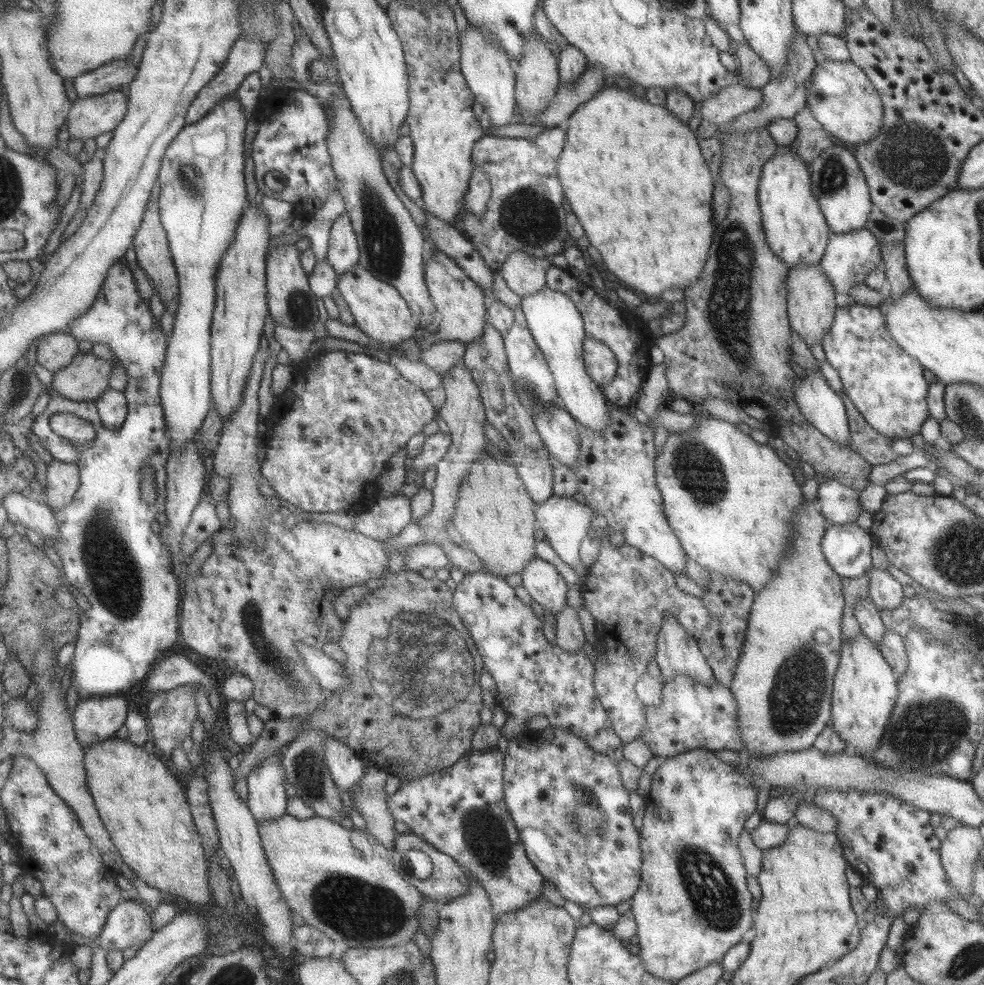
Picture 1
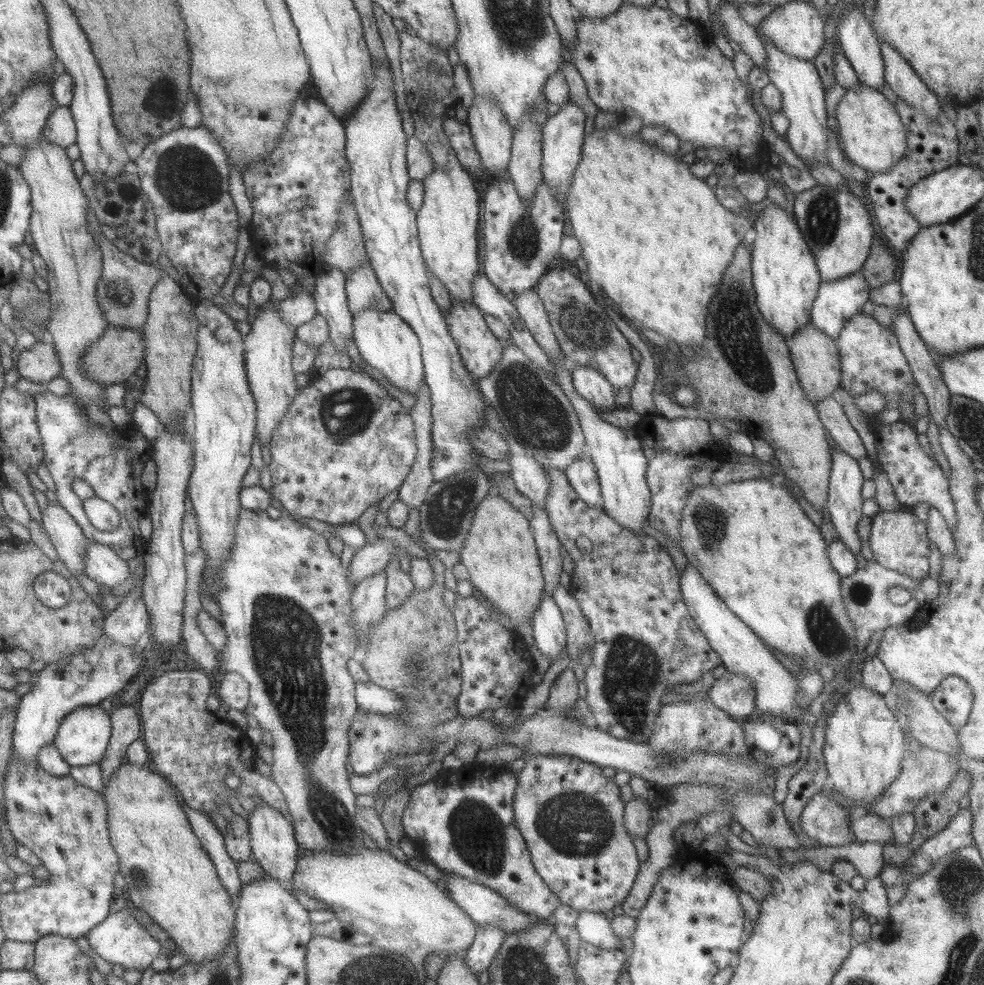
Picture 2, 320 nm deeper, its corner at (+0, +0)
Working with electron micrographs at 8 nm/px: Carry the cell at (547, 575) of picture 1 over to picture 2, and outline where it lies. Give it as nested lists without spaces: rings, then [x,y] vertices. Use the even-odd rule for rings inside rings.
[[[542,593],[538,607],[530,619],[532,637],[537,650],[551,663],[560,657],[566,646],[565,623],[555,601]]]

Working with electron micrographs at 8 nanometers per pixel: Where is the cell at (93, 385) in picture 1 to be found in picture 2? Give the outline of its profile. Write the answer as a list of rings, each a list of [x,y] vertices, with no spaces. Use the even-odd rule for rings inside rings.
[[[110,324],[103,338],[94,342],[86,350],[83,367],[87,374],[97,380],[99,384],[111,386],[112,384],[127,383],[131,376],[139,370],[141,362],[146,361],[147,343],[144,337],[143,328],[122,327]]]

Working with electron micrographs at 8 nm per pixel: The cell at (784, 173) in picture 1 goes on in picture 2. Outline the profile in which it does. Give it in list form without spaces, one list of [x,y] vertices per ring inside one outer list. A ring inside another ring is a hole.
[[[770,202],[761,204],[758,209],[758,217],[753,226],[756,235],[750,251],[756,309],[764,321],[788,342],[791,336],[810,322],[812,302],[821,283],[820,276],[804,237],[791,215]]]

